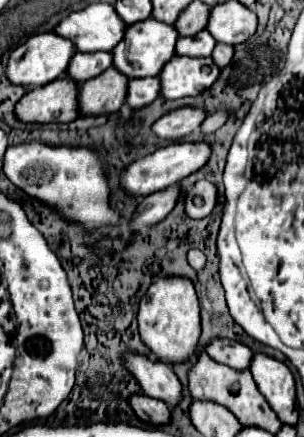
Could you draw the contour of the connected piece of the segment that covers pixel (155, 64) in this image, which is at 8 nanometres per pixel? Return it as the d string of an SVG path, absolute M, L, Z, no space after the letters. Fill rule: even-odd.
M153 18L137 22L133 26L127 26L127 32L125 32L123 40L113 48L113 66L129 78L159 76L161 68L173 58L177 40L179 40L179 34L177 34L175 26L161 24Z

